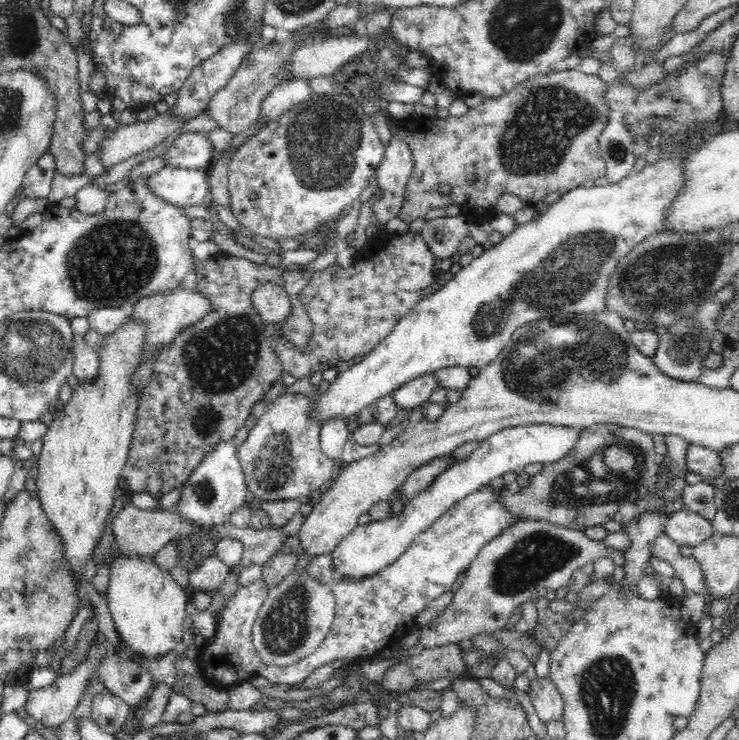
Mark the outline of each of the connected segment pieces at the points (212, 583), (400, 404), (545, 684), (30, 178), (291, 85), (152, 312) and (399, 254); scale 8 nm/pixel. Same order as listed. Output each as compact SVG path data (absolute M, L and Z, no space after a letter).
M217 556L204 558L198 568L190 572L189 584L195 592L218 590L223 588L229 577L230 567L224 564Z
M434 372L412 378L410 382L400 385L393 392L393 399L399 410L412 410L420 404L427 403L428 398L440 386Z
M536 678L531 681L528 692L536 713L544 723L563 719L564 699L549 678Z
M44 153L25 174L20 195L25 198L43 199L51 194L51 182L57 171L51 153Z
M305 78L282 80L268 94L266 100L261 102L259 121L262 122L264 127L268 122L278 120L282 113L290 108L294 108L300 102L308 100L311 94L309 81Z
M184 284L178 285L174 290L165 293L151 294L141 298L135 305L128 319L146 323L149 327L145 350L142 352L142 361L146 360L157 345L168 346L191 324L198 322L204 314L210 312L210 299L194 289L186 289Z
M408 232L404 236L400 236L398 240L388 242L389 244L384 244L386 248L382 248L376 255L369 259L360 258L359 261L354 261L354 264L347 270L340 268L335 263L333 266L328 266L326 270L315 271L312 274L312 280L299 294L300 302L306 307L306 311L310 315L310 321L314 326L312 339L306 351L300 351L300 349L292 347L280 333L281 322L291 311L290 297L288 297L284 287L272 282L266 282L266 284L260 284L252 292L252 306L258 311L261 320L270 325L271 334L277 341L274 344L274 351L279 356L283 372L295 376L298 380L297 386L306 387L307 381L314 372L323 372L328 368L334 368L340 360L351 361L358 354L367 355L372 352L394 330L398 321L417 305L417 302L421 299L419 292L435 282L434 263L436 258L424 238L422 238L421 233Z

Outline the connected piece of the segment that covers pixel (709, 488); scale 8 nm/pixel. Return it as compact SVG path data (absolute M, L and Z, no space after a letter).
M702 479L697 484L688 483L682 496L685 508L712 522L717 513L716 489L712 483L705 482Z

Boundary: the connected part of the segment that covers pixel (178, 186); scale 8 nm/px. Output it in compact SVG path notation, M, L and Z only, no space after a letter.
M165 166L149 176L147 187L164 203L187 209L208 202L207 178L207 169Z

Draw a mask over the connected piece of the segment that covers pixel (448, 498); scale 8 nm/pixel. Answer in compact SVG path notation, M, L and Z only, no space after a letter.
M540 424L510 427L489 436L466 460L454 462L432 482L432 486L428 486L426 490L416 494L408 504L404 504L399 515L380 521L371 520L367 525L356 526L331 552L336 575L350 580L362 580L378 574L380 570L398 560L419 533L432 526L441 514L459 500L466 498L476 489L486 487L505 472L520 472L526 464L540 462L545 465L564 458L575 447L580 433L580 428Z

